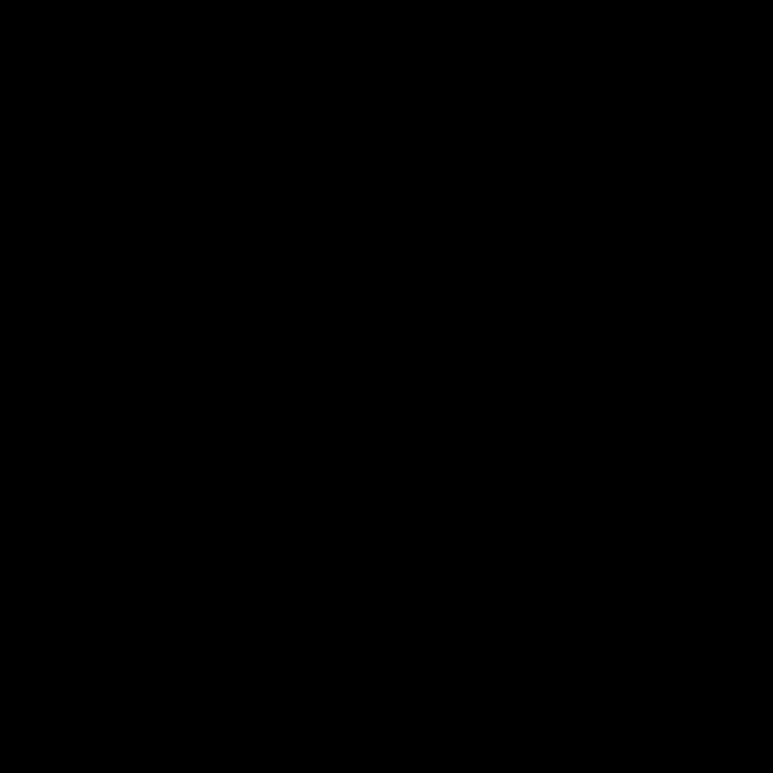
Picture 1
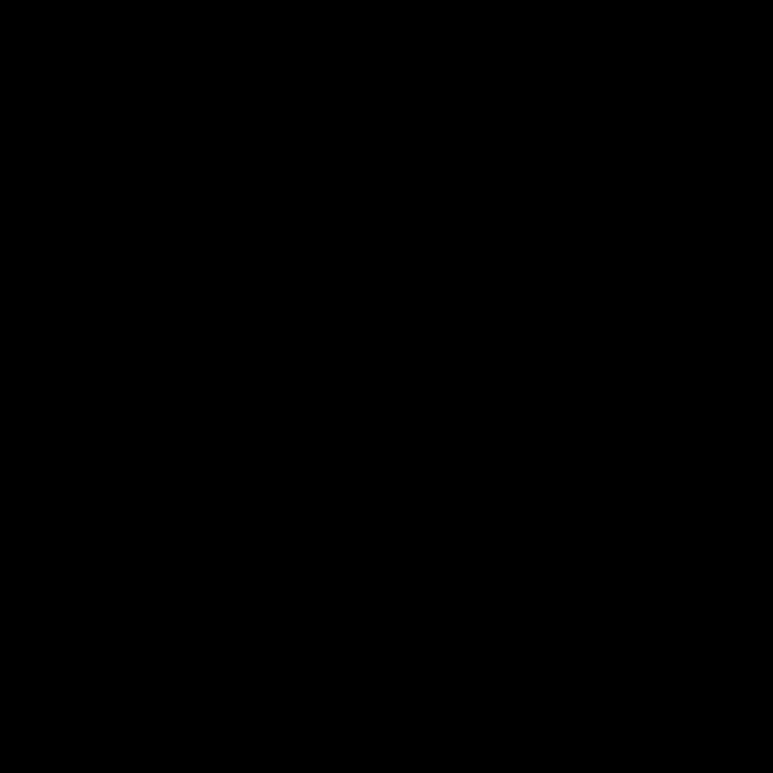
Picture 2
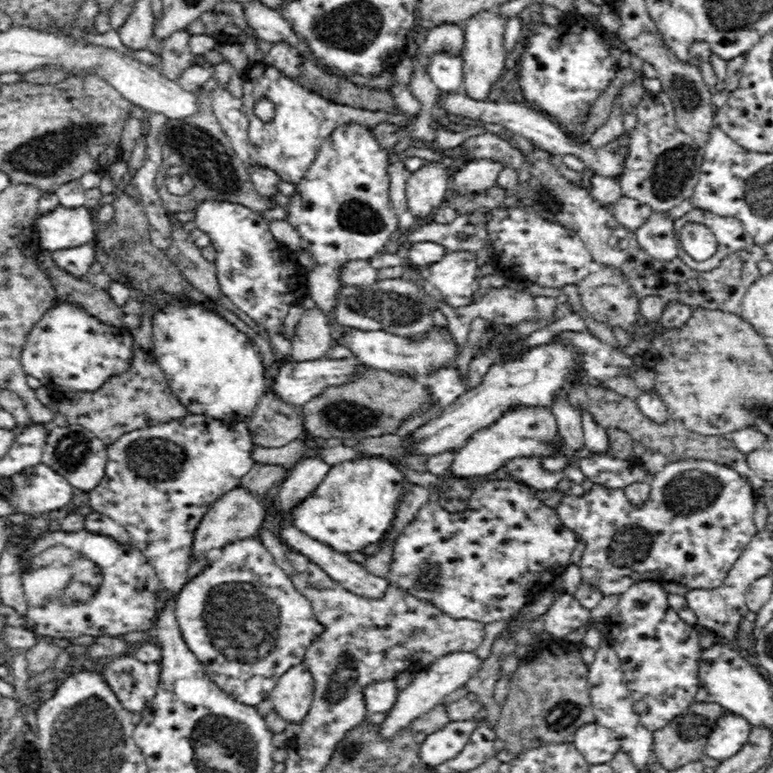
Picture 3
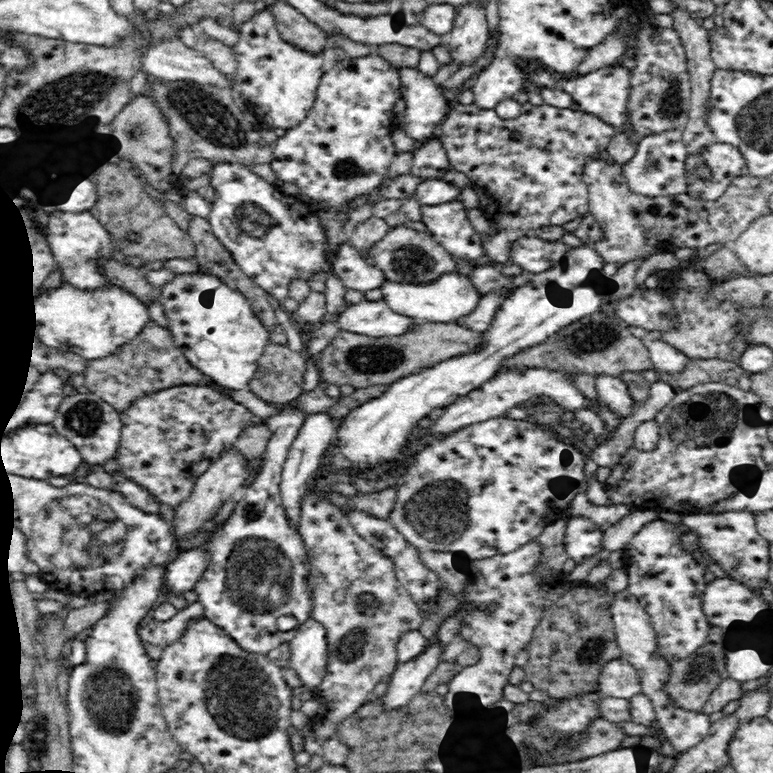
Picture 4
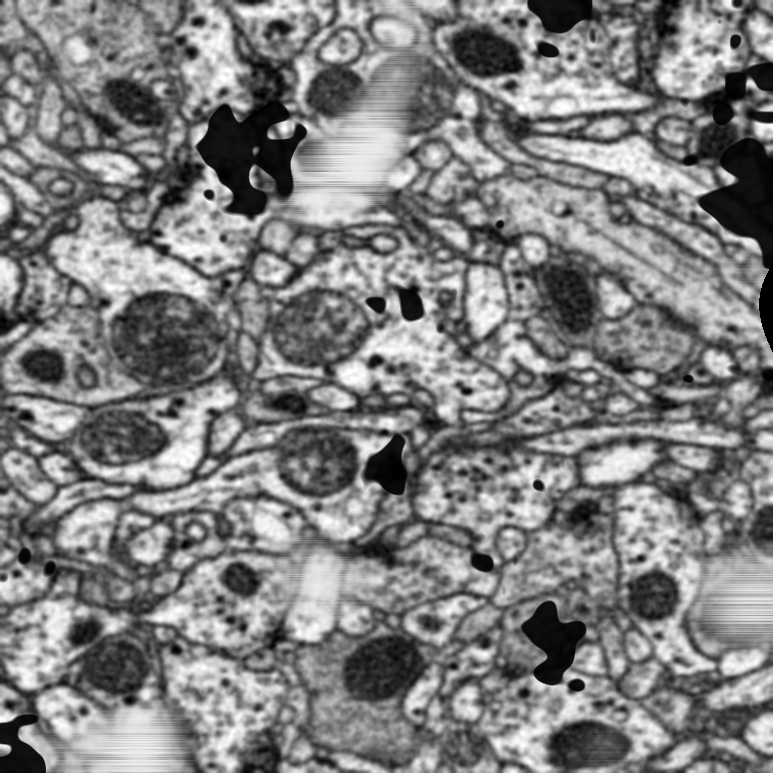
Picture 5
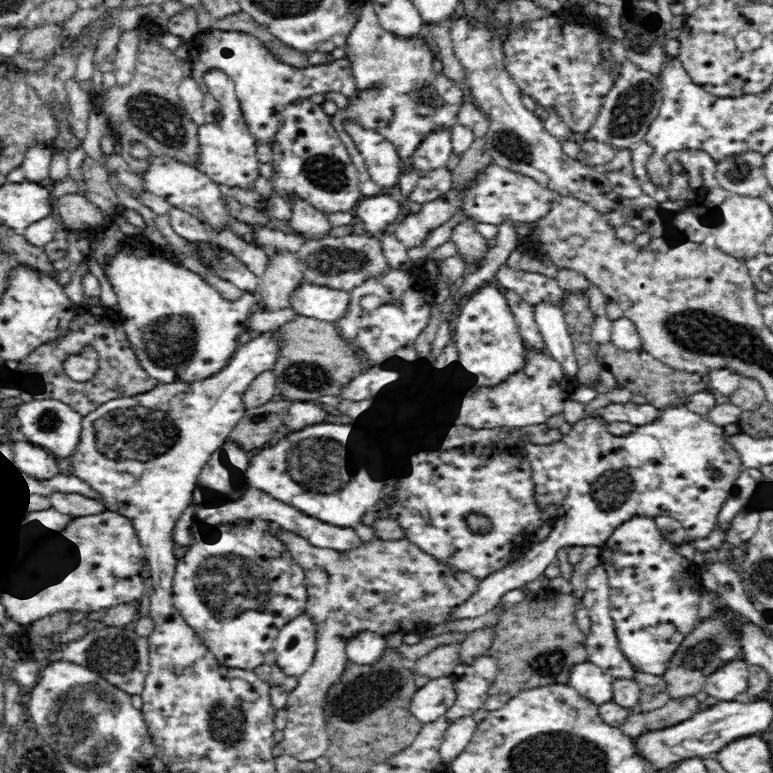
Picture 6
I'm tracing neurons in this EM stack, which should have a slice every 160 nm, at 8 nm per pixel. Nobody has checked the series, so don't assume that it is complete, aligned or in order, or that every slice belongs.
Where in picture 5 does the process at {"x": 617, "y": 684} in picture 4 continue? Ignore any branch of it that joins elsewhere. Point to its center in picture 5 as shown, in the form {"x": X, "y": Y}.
{"x": 589, "y": 658}

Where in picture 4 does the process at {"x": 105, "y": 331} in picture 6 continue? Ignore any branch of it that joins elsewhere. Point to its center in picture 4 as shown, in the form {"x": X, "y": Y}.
{"x": 151, "y": 362}

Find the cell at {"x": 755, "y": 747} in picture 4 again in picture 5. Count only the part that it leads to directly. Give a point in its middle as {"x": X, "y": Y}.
{"x": 769, "y": 733}

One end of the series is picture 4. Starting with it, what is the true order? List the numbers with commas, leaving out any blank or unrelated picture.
4, 3, 6, 5

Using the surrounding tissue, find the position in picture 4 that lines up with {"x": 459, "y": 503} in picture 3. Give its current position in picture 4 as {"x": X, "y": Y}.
{"x": 472, "y": 443}

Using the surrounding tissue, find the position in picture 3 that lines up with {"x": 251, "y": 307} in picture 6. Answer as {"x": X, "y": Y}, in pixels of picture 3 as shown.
{"x": 282, "y": 341}

